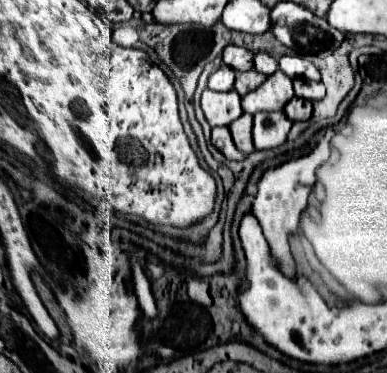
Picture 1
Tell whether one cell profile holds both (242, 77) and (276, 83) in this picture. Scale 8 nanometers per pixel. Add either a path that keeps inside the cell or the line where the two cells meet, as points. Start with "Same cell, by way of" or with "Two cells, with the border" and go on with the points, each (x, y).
Two cells, with the border (242, 97), (246, 96), (249, 92), (256, 90), (268, 77)

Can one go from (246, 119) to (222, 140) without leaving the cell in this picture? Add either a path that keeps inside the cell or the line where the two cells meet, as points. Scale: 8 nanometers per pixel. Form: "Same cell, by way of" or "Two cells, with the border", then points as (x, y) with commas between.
Two cells, with the border (229, 127), (235, 146), (237, 146), (237, 148), (246, 157)

